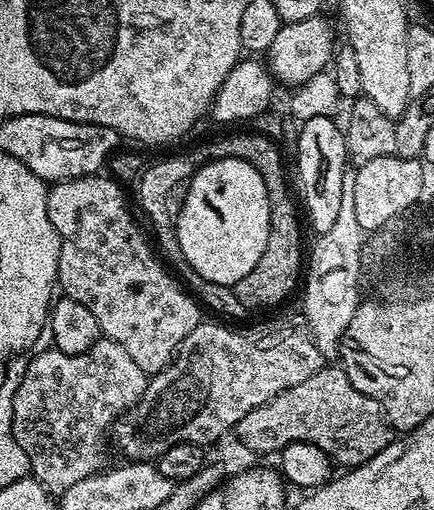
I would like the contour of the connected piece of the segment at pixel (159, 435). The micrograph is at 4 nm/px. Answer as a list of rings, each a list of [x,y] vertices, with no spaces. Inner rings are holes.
[[[202,320],[201,324],[195,326],[191,331],[191,335],[187,335],[187,339],[183,339],[183,343],[177,348],[177,354],[173,356],[168,367],[160,369],[158,373],[152,374],[148,378],[143,395],[137,401],[137,404],[129,410],[128,413],[119,418],[115,426],[115,434],[117,433],[117,441],[121,444],[121,449],[126,453],[130,462],[152,462],[161,456],[163,451],[167,451],[167,447],[175,447],[184,441],[194,441],[196,445],[208,446],[208,441],[217,441],[225,432],[236,430],[237,425],[243,419],[243,415],[247,415],[247,411],[251,411],[255,407],[259,407],[263,403],[267,403],[267,399],[271,399],[275,395],[279,395],[285,389],[295,387],[295,383],[303,383],[303,379],[311,379],[311,375],[315,375],[326,364],[327,357],[319,351],[319,347],[313,342],[312,337],[304,328],[296,329],[293,325],[272,325],[269,321],[261,321],[258,325],[253,325],[250,329],[232,329],[229,325],[220,325],[217,321]]]

